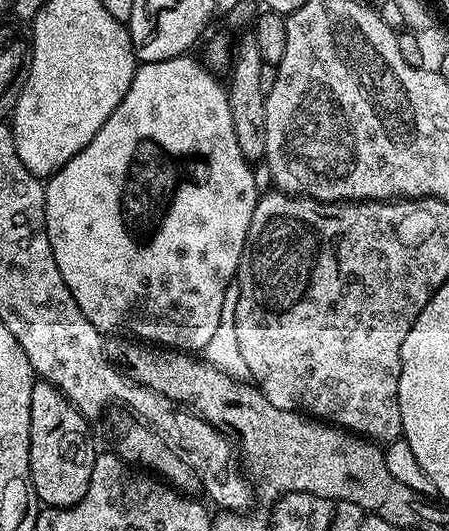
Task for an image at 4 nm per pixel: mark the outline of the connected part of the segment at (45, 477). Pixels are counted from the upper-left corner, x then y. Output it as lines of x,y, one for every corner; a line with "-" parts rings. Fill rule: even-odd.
46,381
36,382
29,401
29,469
31,487
40,504
48,507
72,507
85,497
93,473
96,452
87,436
88,420

